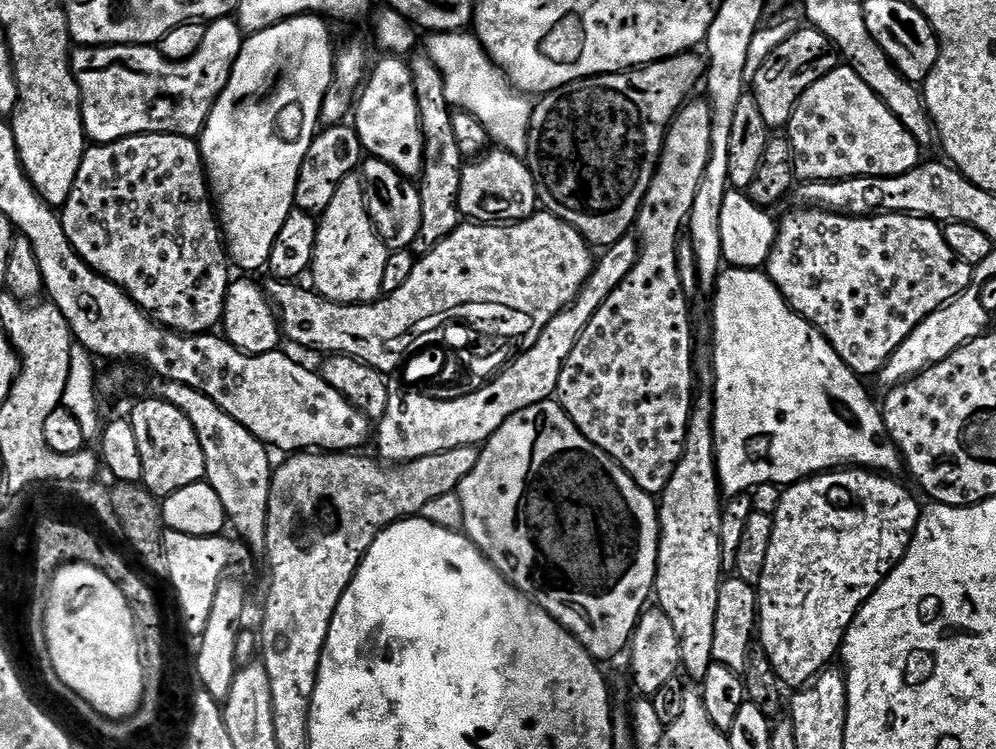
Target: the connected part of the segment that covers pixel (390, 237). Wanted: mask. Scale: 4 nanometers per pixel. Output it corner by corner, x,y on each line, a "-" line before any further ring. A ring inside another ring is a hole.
375,158
363,161
362,179
368,213
382,242
394,252
411,249
418,238
418,230
422,226
422,198
419,187
409,177
394,170
394,166

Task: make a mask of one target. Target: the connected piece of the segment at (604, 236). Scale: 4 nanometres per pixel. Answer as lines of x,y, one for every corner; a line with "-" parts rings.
695,51
683,52
681,56
671,56
653,64
646,64
642,68
633,68
627,72
607,72
605,76
587,76
584,80
575,80
572,84
562,86
557,92
549,92
533,107
530,138
528,139
528,154
526,163
532,172
536,183
536,195
539,203
547,211
554,213
559,220
574,226
584,235
589,245
603,250
609,248
618,238
629,235
633,231
636,219
640,213
642,202
646,198
646,190
650,190
650,182
656,173
656,163
660,161
660,151
664,145
664,136
668,126
676,117
682,105
693,95
696,83
703,81
706,76
706,60
703,55

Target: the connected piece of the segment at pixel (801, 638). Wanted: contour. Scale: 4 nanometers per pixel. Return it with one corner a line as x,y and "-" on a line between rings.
845,466
839,470
821,472
815,476
809,476
807,480
787,485
783,489
777,512
772,516
774,534
770,534
770,551
766,554
766,570
762,572
762,578
758,585
756,606
758,609
758,643
766,650
766,654
770,658
770,666
774,666
780,683
785,689
799,690
803,688
819,672
823,672
825,668
829,667
835,661
832,660
835,656
837,659
844,636
848,632
848,627
854,622
860,607
871,598
878,585
902,562
902,558
908,552
912,535
916,532
922,511
922,504
916,501
917,493
913,492
906,485
899,484
891,475
859,466

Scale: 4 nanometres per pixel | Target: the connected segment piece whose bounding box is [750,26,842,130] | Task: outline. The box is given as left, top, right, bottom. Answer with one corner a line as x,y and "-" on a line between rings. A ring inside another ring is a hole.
811,26
801,27
800,32
778,46
766,58
766,62
762,63
761,70
750,82
751,95
756,97
758,110
762,110
762,118
768,129
787,129
800,95
810,90
810,86
818,82
818,78
830,74
835,68
841,67
841,64
842,57
830,42
830,38
826,38
826,34

